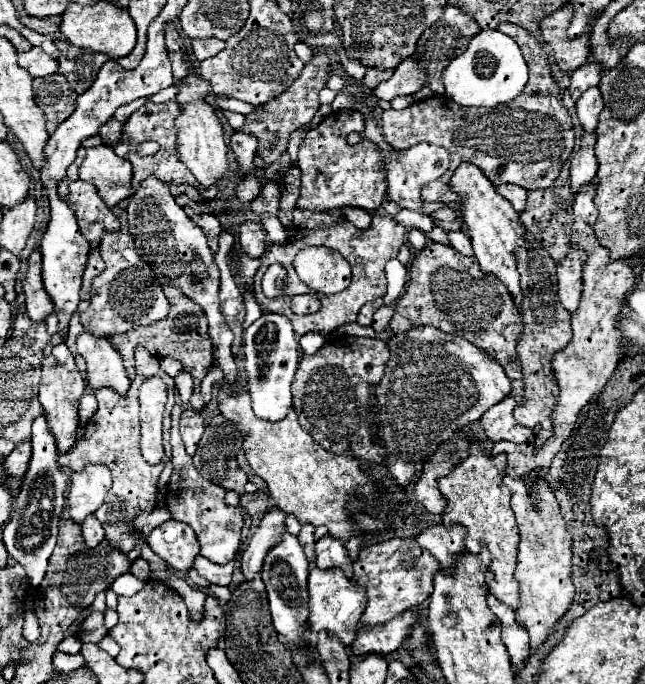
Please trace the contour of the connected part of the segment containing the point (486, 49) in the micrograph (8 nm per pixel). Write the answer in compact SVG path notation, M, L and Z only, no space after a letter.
M480 30L468 42L468 48L450 60L442 70L442 84L446 94L460 106L480 106L480 94L504 94L504 102L516 98L528 80L528 66L522 56L520 46L506 34L498 30Z

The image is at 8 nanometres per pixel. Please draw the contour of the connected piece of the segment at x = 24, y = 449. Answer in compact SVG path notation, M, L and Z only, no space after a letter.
M30 440L18 444L6 458L4 458L4 470L12 478L22 478L26 472L26 462L30 460Z

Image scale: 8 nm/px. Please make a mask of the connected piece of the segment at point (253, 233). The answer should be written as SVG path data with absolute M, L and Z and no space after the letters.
M244 222L240 226L240 232L238 232L238 242L242 244L242 250L256 258L256 256L262 256L264 250L266 250L266 240L268 240L268 234L266 230L256 224L256 222Z

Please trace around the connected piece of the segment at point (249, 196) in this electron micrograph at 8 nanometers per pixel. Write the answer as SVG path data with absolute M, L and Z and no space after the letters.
M253 175L247 176L244 178L245 181L242 181L236 188L237 188L237 198L245 203L251 202L255 199L260 192L260 181Z

